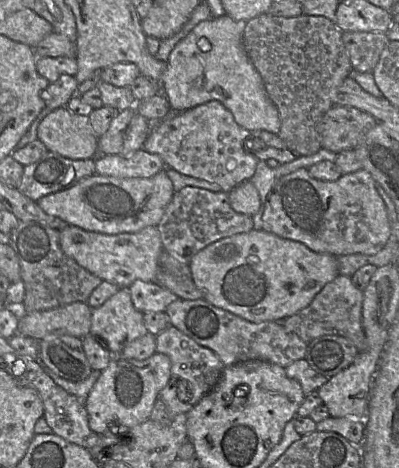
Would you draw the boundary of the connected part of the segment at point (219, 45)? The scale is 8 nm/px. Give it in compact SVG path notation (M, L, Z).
M227 14L201 21L170 53L161 80L161 92L168 99L171 111L184 111L218 101L233 114L241 127L278 135L281 128L279 111L244 49L246 22L234 20Z

